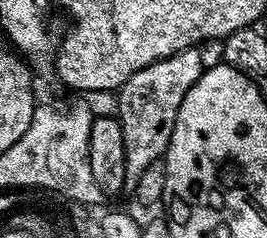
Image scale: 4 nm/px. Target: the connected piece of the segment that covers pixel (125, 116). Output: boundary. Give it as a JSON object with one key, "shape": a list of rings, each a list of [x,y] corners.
{"shape":[[[197,48],[184,50],[135,72],[116,95],[115,117],[123,128],[123,148],[127,164],[126,191],[136,191],[139,176],[143,176],[147,164],[162,161],[165,149],[169,147],[171,132],[175,132],[179,108],[187,92],[191,92],[195,80],[199,80],[201,73],[207,69],[207,62],[201,59],[201,52]]]}

